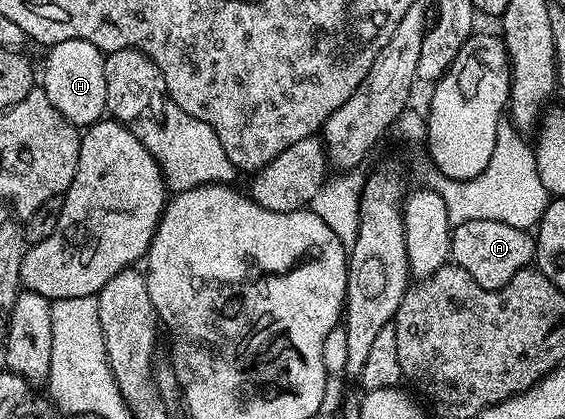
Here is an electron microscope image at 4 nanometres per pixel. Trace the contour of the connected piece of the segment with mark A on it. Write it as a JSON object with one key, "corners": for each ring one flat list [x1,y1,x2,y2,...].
{"corners":[[467,221,453,227,449,240,451,259,454,264,467,273,483,289,499,289,515,277,515,273,526,270,535,259,535,239,526,228,507,225,503,221]]}

